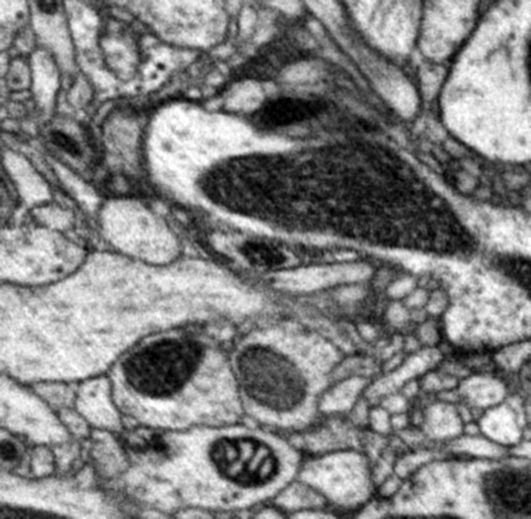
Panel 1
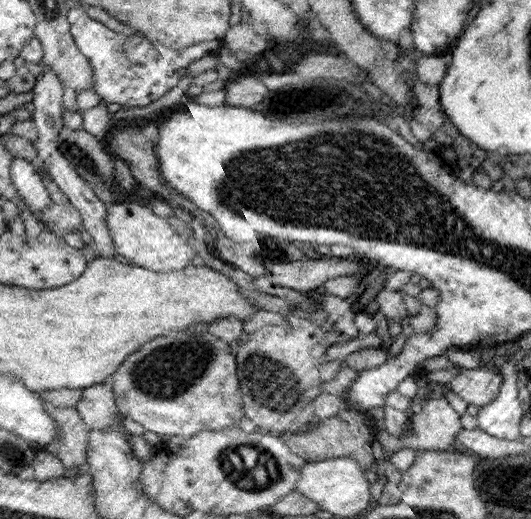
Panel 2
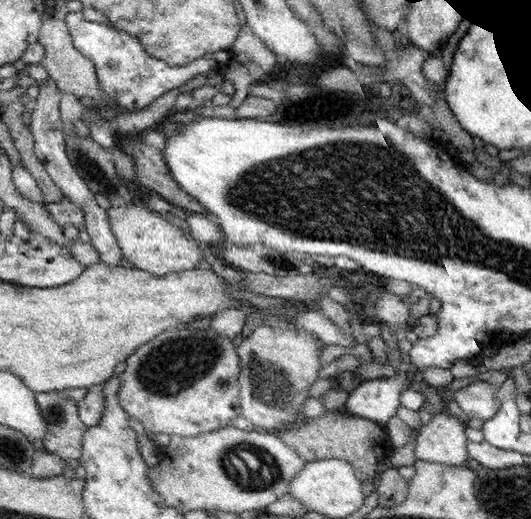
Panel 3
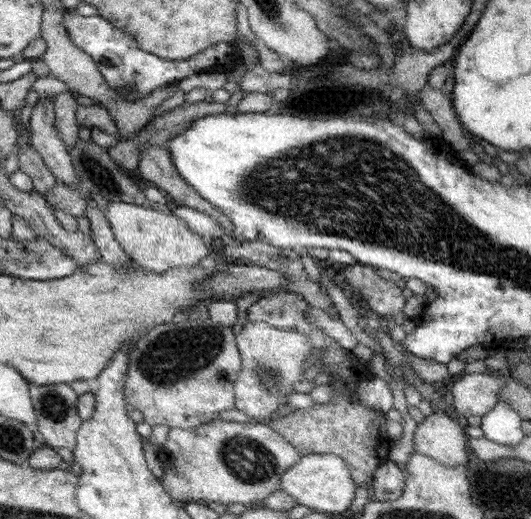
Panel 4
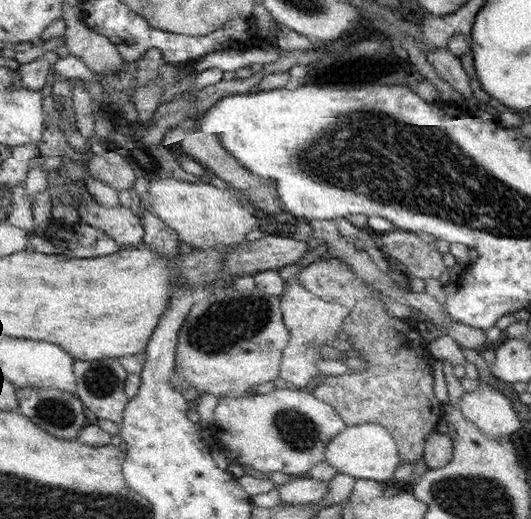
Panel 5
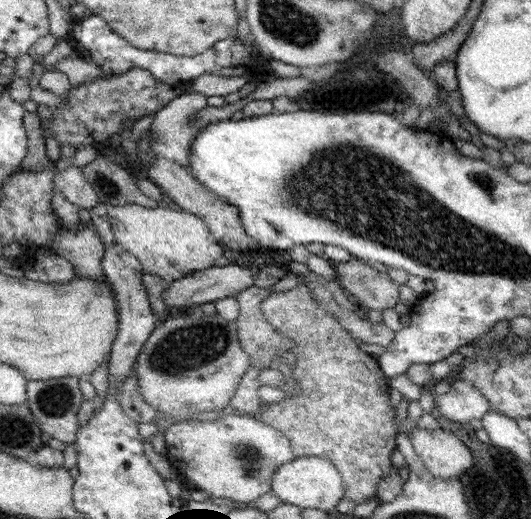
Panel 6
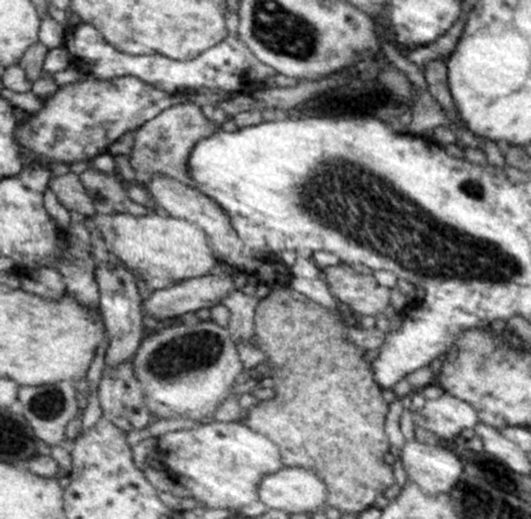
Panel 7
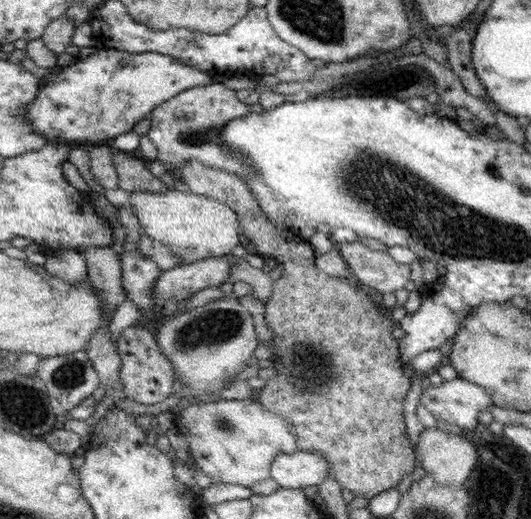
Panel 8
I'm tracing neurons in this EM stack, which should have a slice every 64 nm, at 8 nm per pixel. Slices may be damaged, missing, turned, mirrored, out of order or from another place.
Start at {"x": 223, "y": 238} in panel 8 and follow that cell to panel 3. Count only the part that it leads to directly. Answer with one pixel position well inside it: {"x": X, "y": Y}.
{"x": 154, "y": 246}

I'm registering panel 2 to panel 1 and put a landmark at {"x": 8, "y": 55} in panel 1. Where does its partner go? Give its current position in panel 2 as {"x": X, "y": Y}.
{"x": 11, "y": 61}

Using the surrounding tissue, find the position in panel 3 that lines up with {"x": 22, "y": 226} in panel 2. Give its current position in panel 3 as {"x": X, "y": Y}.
{"x": 21, "y": 226}

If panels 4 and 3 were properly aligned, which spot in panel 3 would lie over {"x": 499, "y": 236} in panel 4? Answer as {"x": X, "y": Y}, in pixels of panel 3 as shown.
{"x": 497, "y": 230}

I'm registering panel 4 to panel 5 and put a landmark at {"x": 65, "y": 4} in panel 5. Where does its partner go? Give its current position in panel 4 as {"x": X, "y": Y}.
{"x": 50, "y": 22}

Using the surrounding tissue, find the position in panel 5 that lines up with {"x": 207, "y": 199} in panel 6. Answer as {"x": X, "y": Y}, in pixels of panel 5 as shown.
{"x": 247, "y": 172}

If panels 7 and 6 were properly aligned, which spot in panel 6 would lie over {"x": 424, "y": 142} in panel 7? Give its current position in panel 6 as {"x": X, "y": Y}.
{"x": 434, "y": 134}

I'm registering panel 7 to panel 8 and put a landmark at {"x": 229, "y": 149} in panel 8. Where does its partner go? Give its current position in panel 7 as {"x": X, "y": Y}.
{"x": 207, "y": 171}

